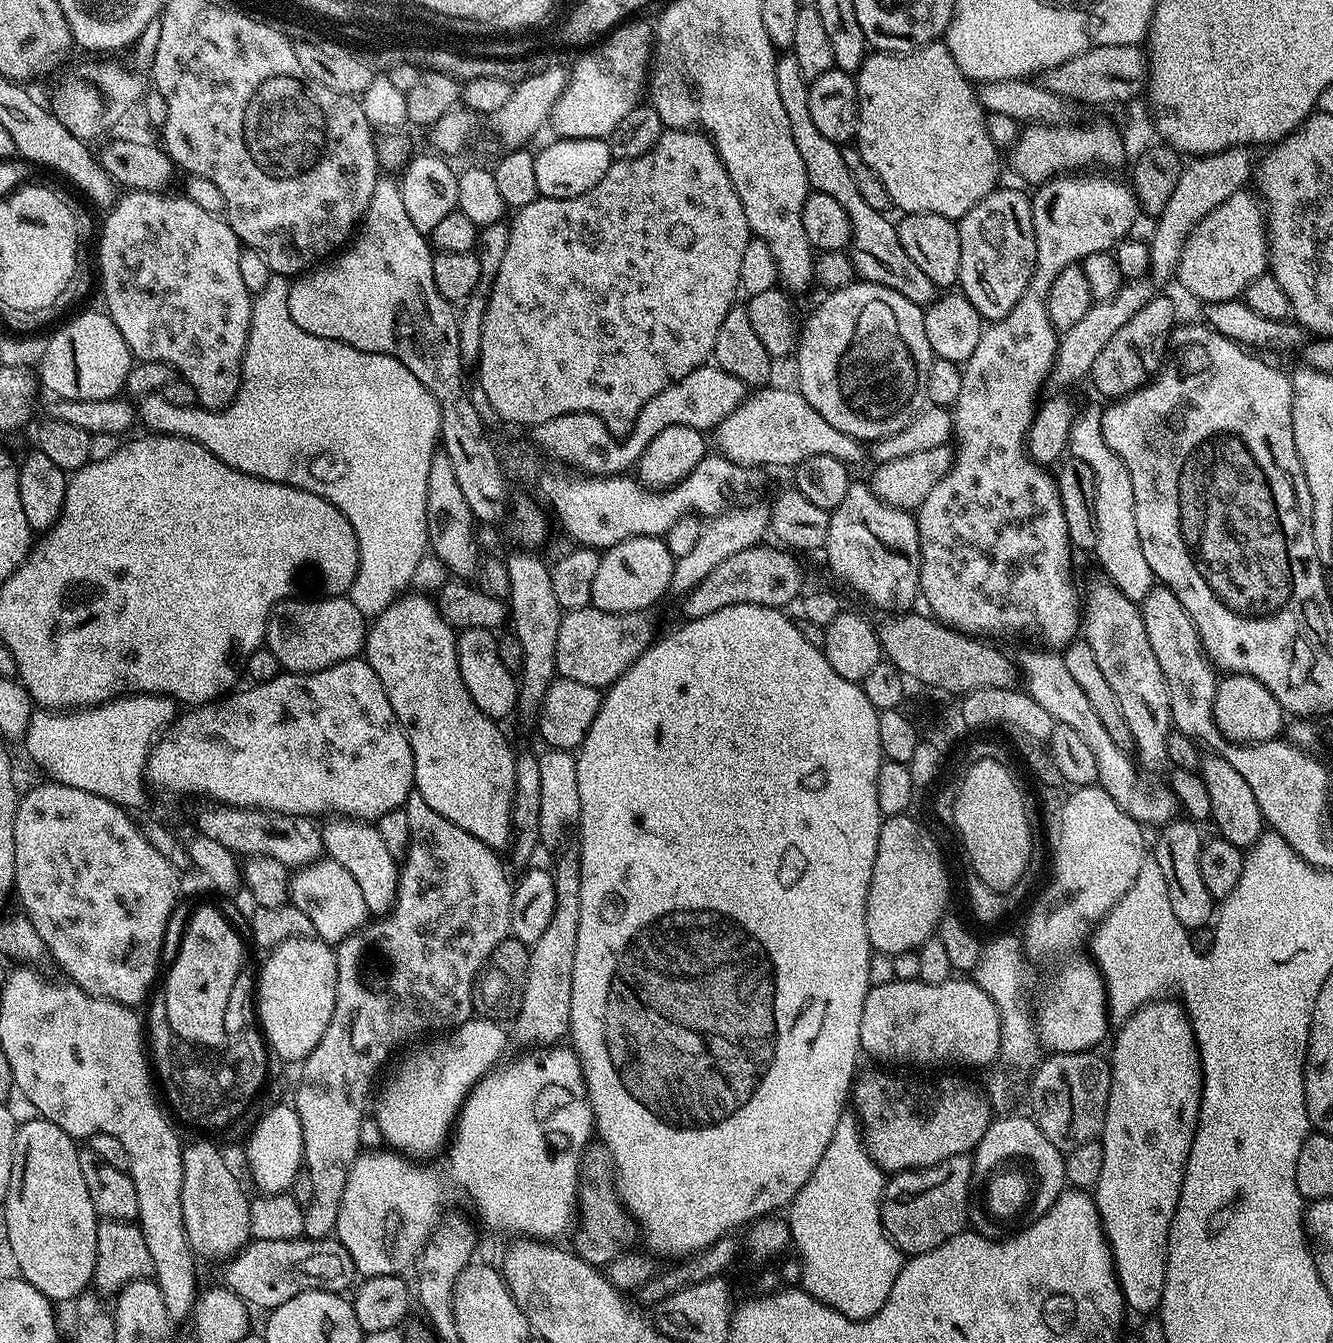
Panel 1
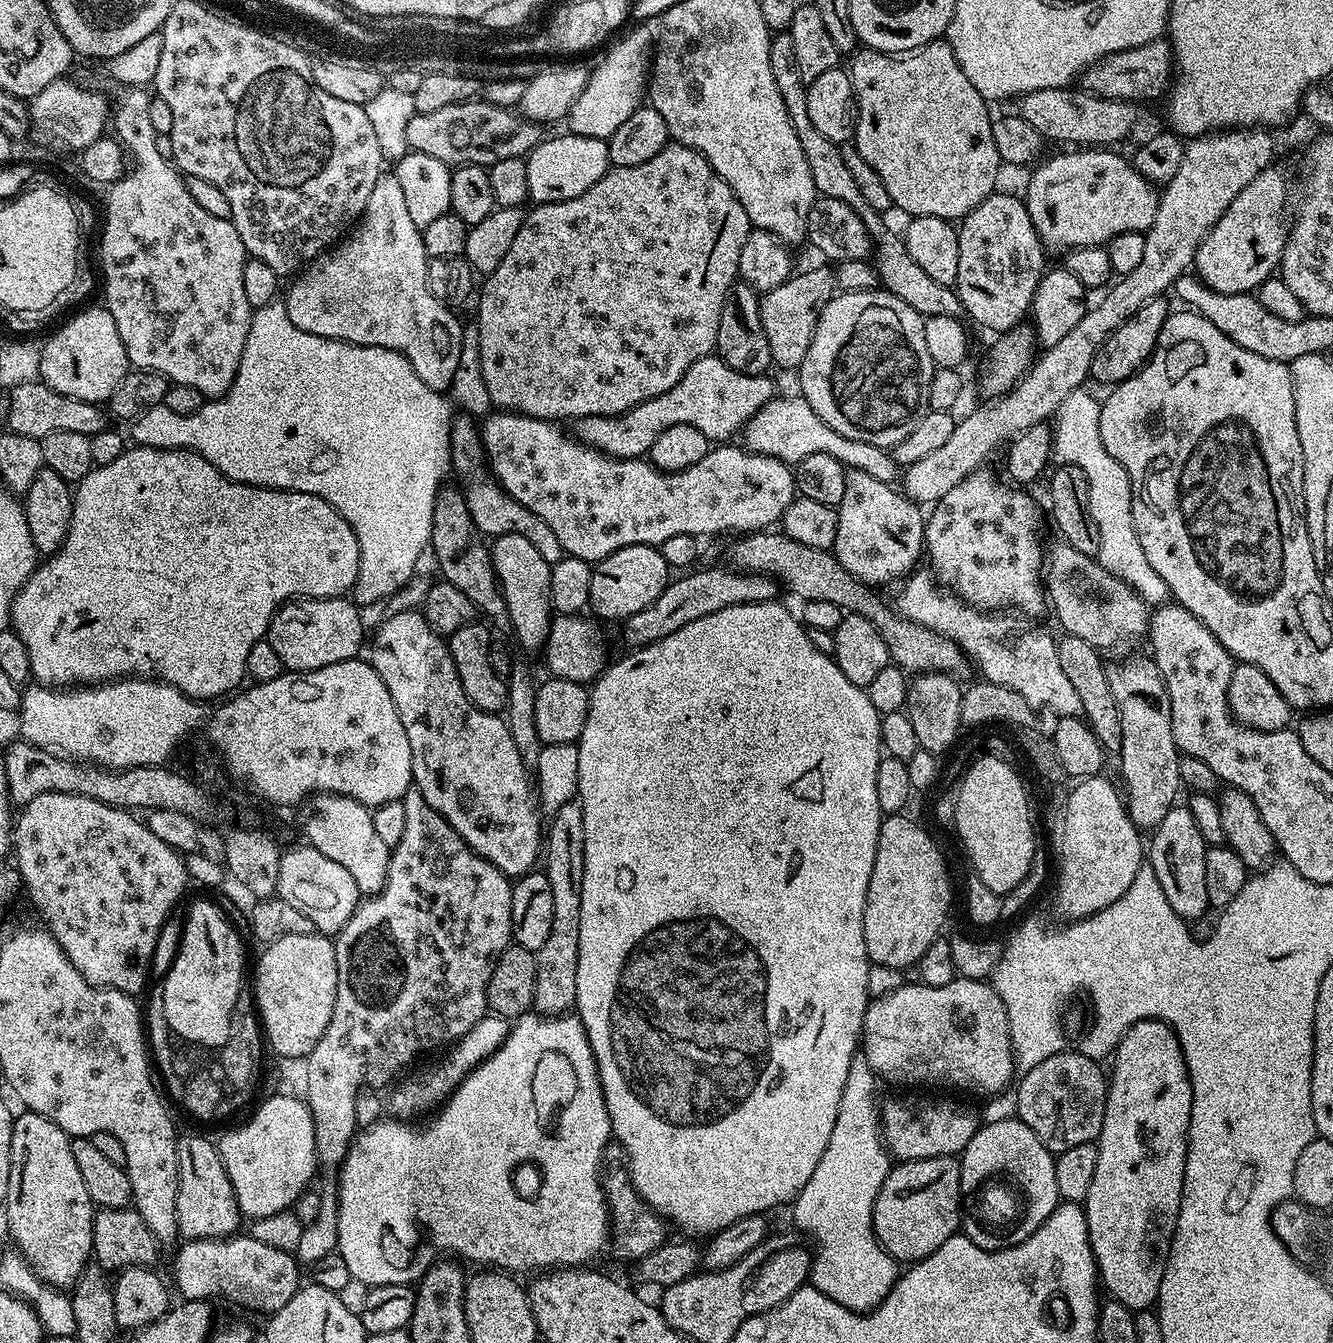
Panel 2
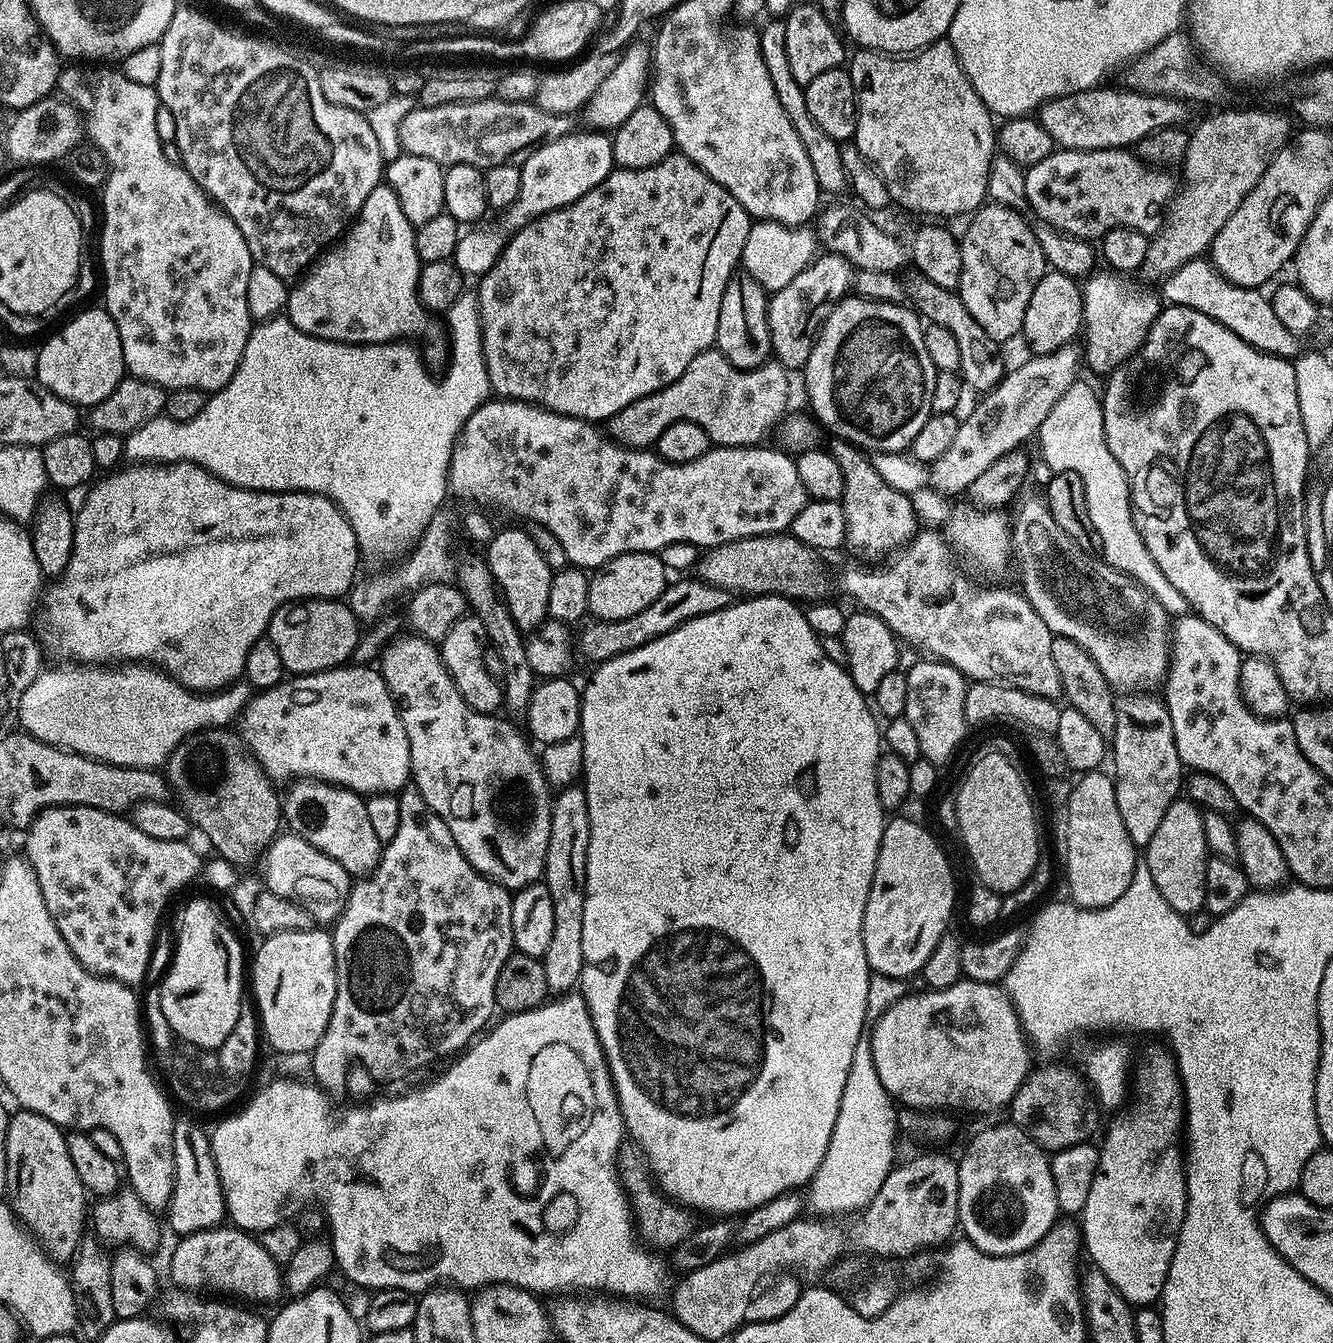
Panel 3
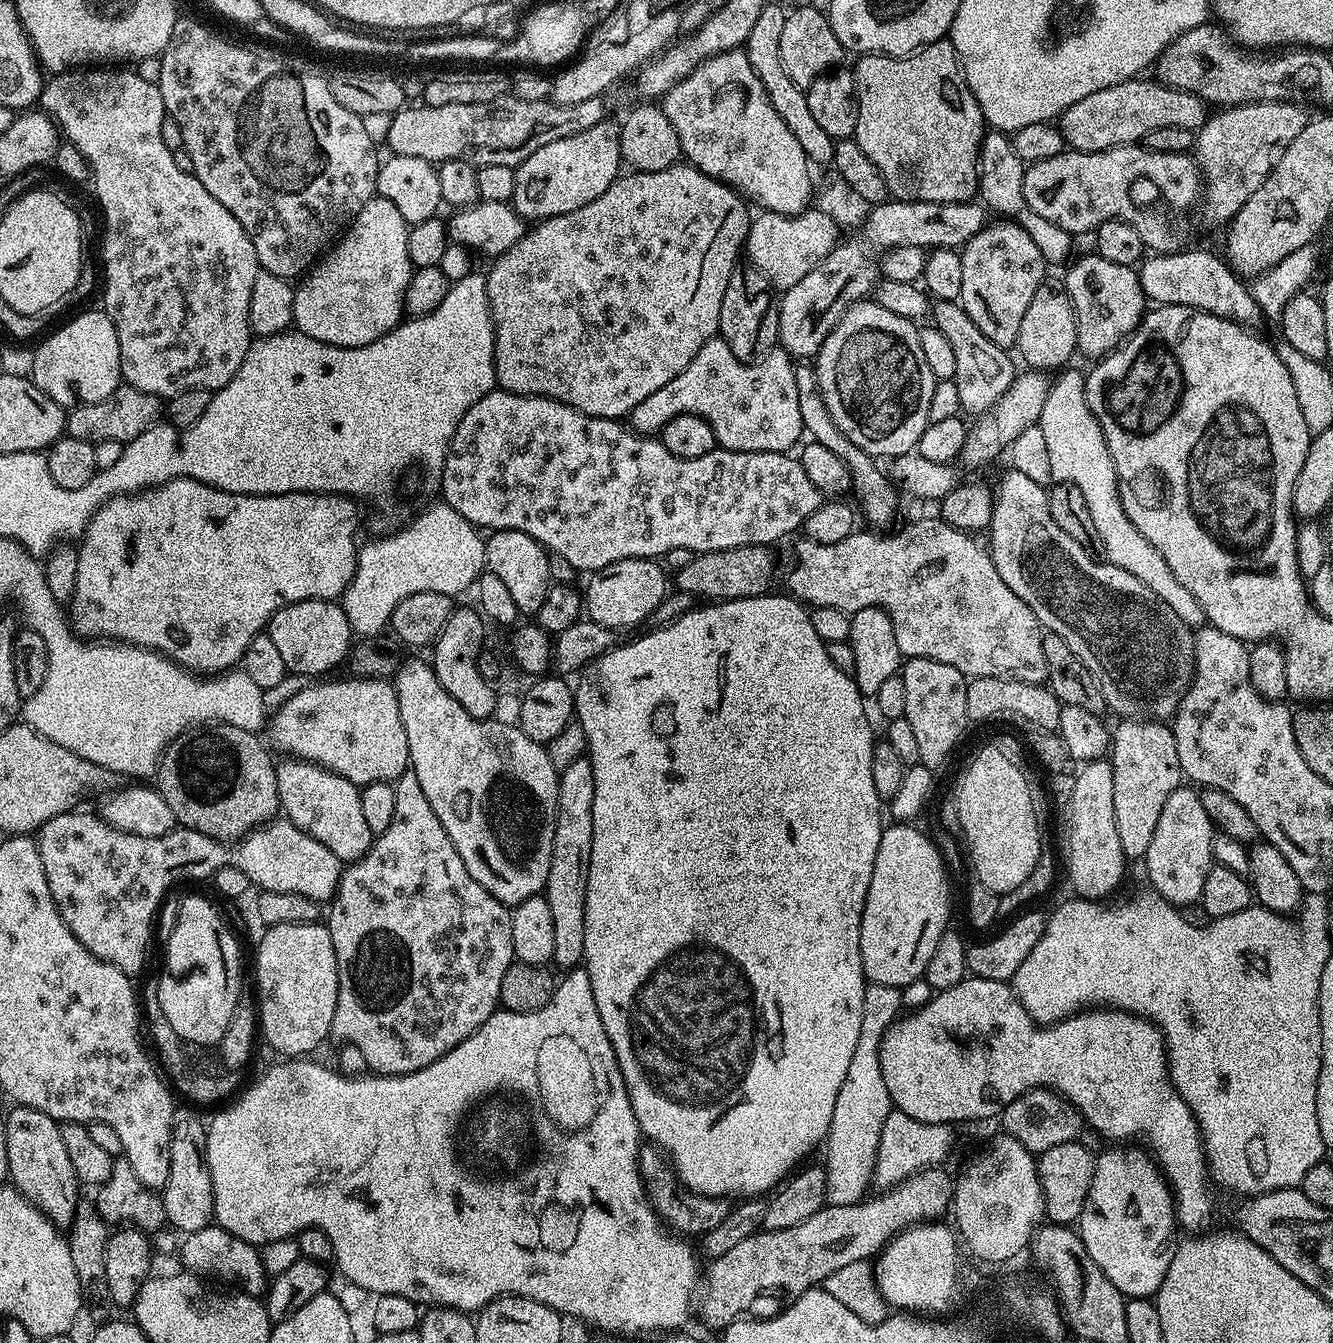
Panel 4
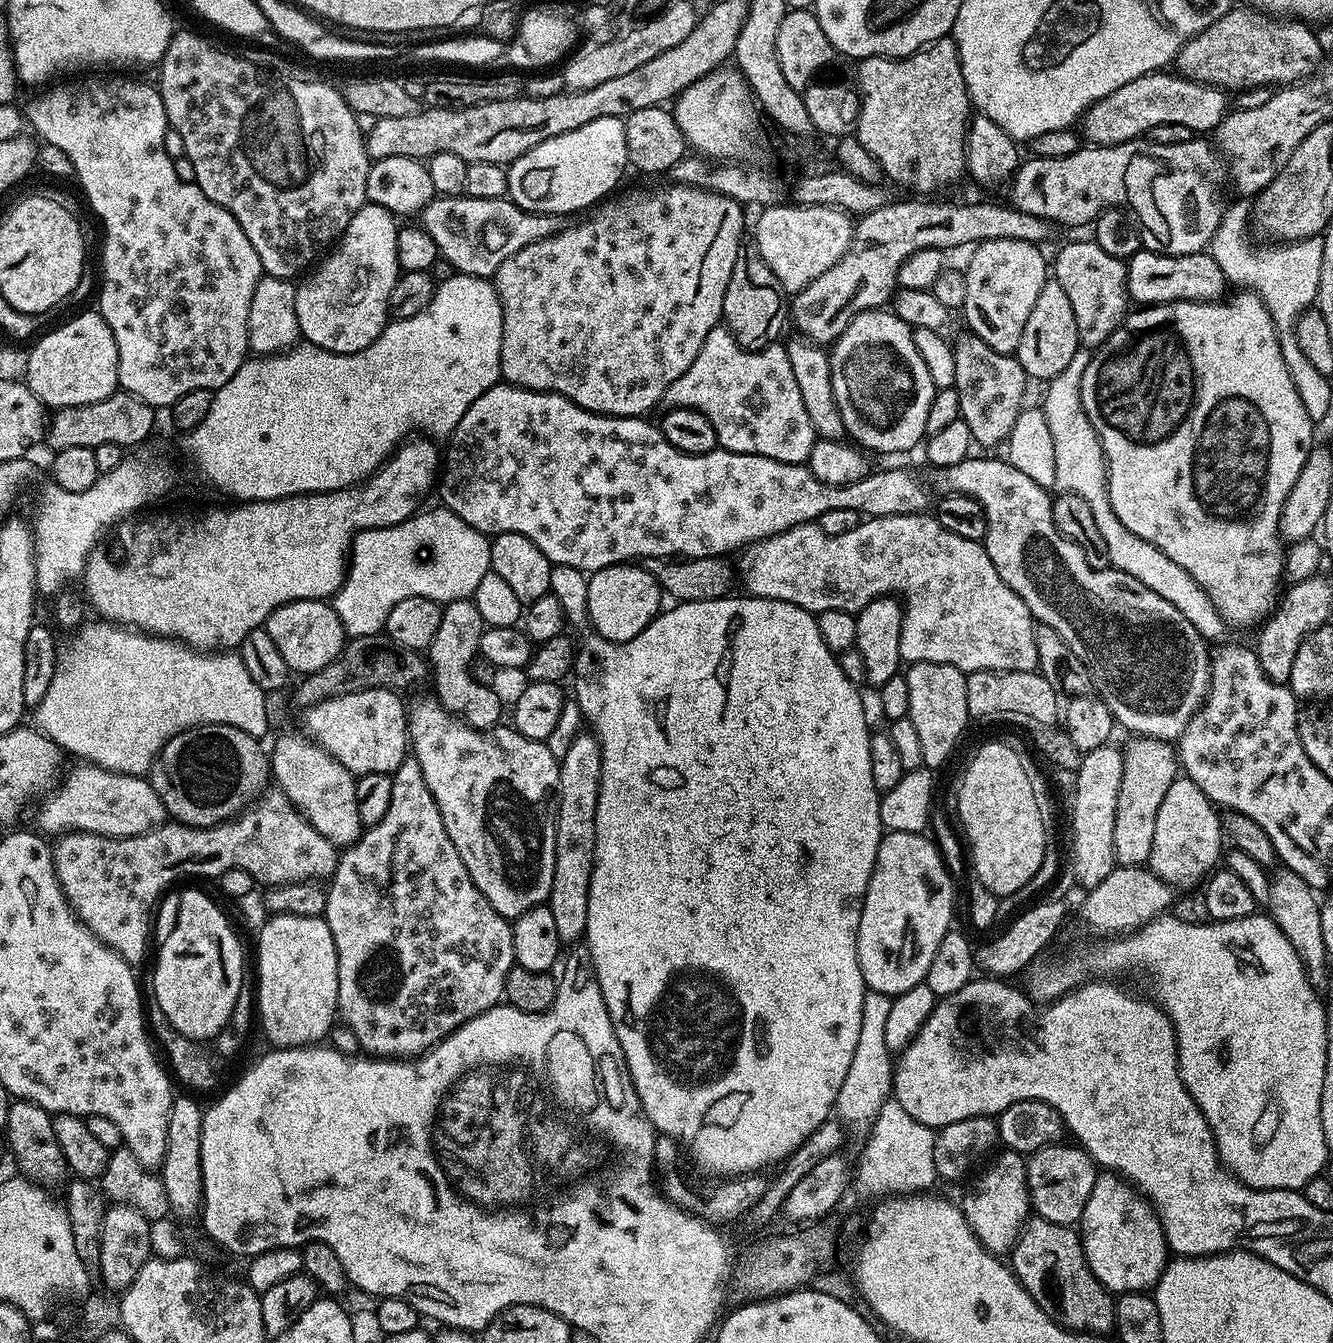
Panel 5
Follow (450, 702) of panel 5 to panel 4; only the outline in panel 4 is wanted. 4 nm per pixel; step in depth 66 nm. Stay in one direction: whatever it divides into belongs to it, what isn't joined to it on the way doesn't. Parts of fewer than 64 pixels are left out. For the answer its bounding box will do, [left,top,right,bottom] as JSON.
[430,607,496,720]

